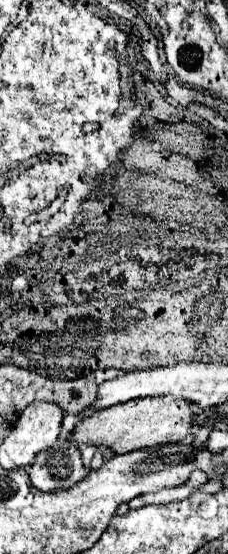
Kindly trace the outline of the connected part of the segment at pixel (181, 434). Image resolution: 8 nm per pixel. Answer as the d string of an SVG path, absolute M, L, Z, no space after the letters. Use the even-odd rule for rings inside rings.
M171 395L141 397L83 417L75 427L71 439L75 439L75 445L97 445L101 449L111 449L113 453L129 453L135 449L185 441L189 435L193 435L193 417L193 403L187 399Z

